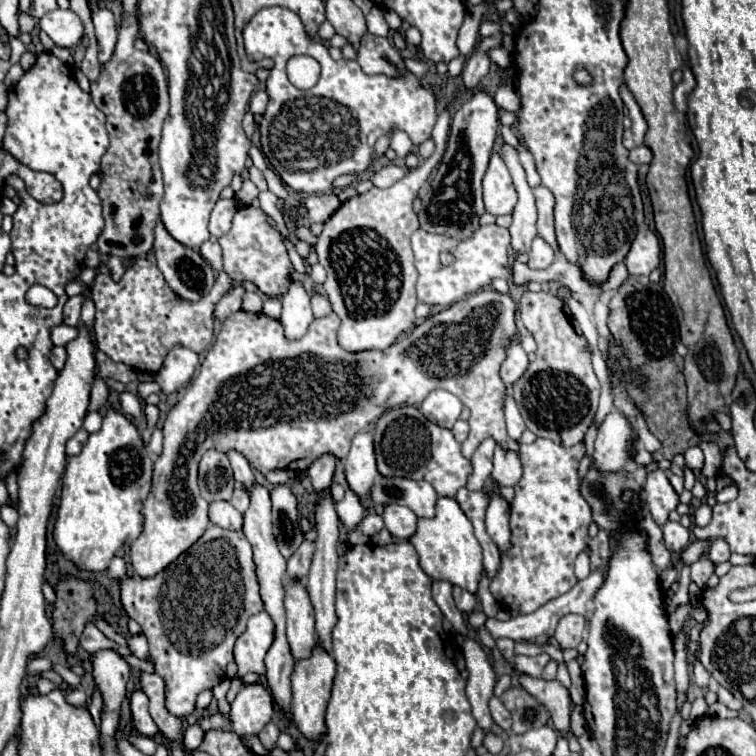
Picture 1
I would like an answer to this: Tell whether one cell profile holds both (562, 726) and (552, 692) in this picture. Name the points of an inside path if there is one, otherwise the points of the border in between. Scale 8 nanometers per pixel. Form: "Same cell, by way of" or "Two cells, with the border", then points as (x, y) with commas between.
Same cell, by way of (559, 709)

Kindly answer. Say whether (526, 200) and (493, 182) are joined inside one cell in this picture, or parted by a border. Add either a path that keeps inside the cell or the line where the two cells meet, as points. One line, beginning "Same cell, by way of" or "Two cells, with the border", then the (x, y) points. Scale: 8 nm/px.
Two cells, with the border (498, 151), (500, 155), (502, 155), (502, 159), (505, 161), (505, 164), (509, 169), (515, 190), (518, 194), (518, 202), (516, 203), (512, 215)

